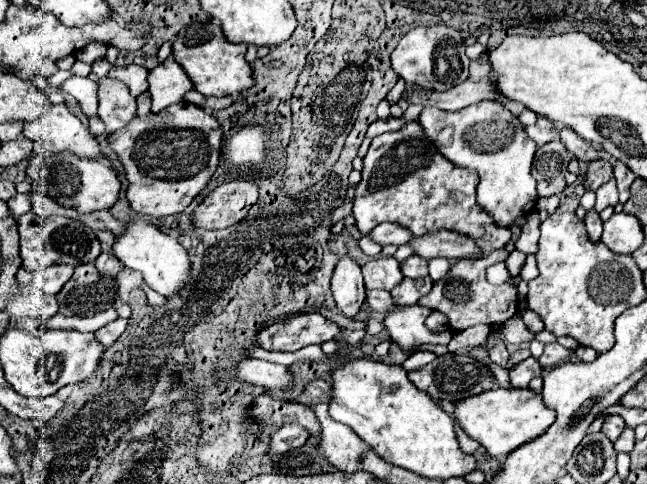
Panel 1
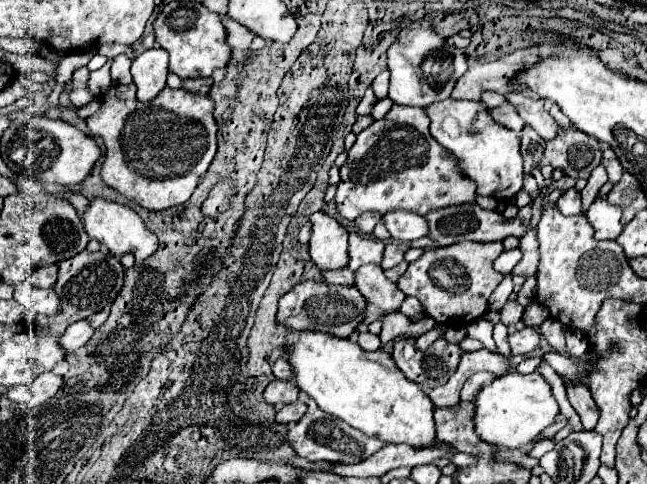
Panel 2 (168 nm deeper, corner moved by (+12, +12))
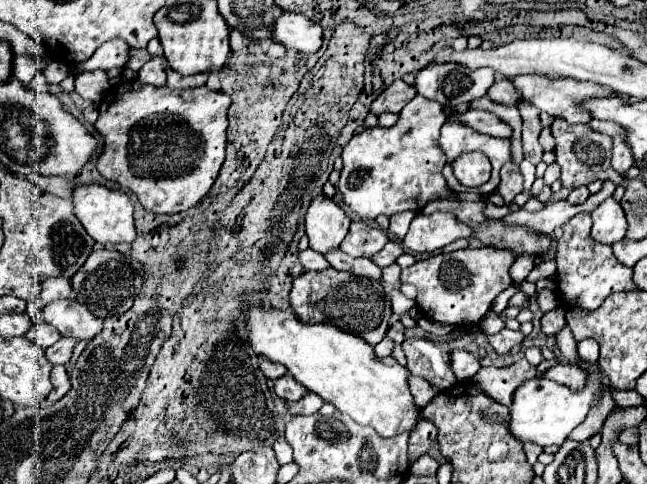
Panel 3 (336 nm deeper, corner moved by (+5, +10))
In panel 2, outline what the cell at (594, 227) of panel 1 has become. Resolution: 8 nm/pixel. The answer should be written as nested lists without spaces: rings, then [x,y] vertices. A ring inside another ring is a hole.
[[[570,188],[566,192],[562,192],[562,196],[556,202],[556,208],[564,214],[564,216],[574,216],[574,214],[582,214],[580,212],[580,192],[576,188]]]

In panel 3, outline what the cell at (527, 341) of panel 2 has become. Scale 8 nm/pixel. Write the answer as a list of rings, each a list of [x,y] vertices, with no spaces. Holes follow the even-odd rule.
[[[505,328],[505,330],[501,330],[499,334],[489,336],[487,340],[489,340],[489,344],[493,346],[495,352],[507,354],[513,346],[521,346],[521,344],[523,344],[525,334],[523,334],[523,332],[513,332],[513,330],[507,330],[507,328]]]

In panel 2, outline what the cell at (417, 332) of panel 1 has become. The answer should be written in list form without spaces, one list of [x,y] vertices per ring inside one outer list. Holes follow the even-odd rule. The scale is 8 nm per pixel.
[[[376,264],[360,266],[354,272],[356,288],[368,300],[368,304],[376,304],[382,310],[398,310],[402,300],[406,298],[400,288],[384,276],[384,270]]]

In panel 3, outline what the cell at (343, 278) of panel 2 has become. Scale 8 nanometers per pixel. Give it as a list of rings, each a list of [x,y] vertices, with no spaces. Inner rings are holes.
[[[307,248],[305,252],[299,252],[299,260],[301,264],[307,268],[307,270],[325,270],[325,268],[331,268],[329,262],[325,260],[323,254],[315,254],[315,250]]]

